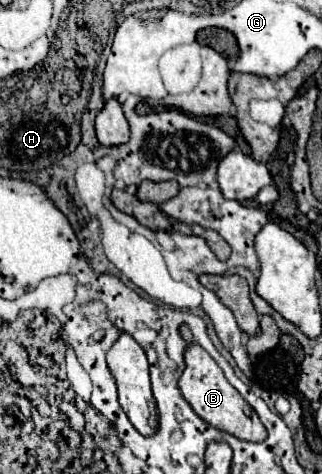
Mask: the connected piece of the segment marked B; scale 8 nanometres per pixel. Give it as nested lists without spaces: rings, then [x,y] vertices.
[[[181,324],[179,334],[189,342],[189,348],[185,352],[185,364],[187,366],[179,378],[179,388],[181,388],[181,394],[185,396],[185,400],[191,404],[191,408],[203,420],[207,420],[211,426],[215,426],[223,432],[229,432],[241,440],[247,440],[247,442],[263,442],[267,438],[267,428],[259,420],[257,412],[227,382],[227,378],[223,376],[223,370],[215,364],[215,360],[201,346],[191,342],[191,330],[187,324]]]

